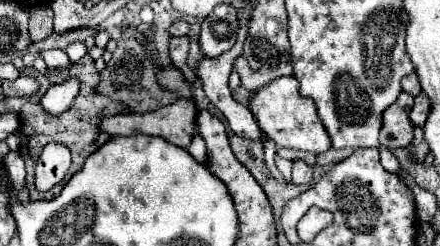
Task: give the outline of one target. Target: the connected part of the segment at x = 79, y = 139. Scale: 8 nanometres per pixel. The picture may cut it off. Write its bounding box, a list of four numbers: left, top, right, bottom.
[19,55,125,201]

